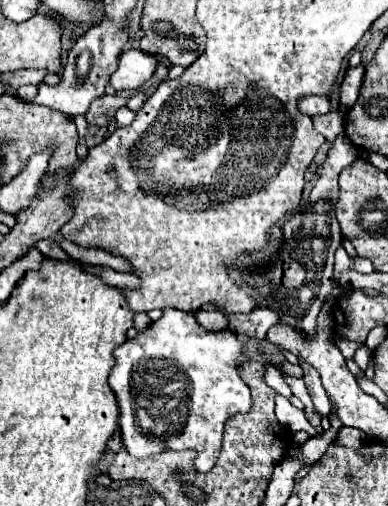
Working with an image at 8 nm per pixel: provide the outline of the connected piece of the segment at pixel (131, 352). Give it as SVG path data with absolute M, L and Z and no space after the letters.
M164 308L160 320L152 322L150 328L142 330L136 338L126 340L114 350L114 354L118 362L110 372L108 382L120 400L120 432L128 454L142 460L166 450L182 452L192 448L196 450L196 458L192 462L196 472L208 472L216 464L222 448L224 422L232 414L248 412L250 408L248 386L238 374L238 366L246 354L244 344L230 330L210 332L196 322L194 314Z

